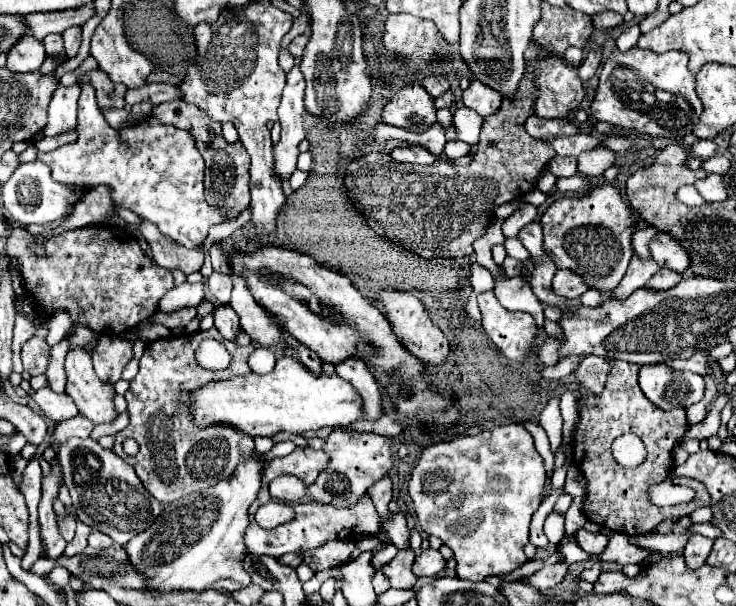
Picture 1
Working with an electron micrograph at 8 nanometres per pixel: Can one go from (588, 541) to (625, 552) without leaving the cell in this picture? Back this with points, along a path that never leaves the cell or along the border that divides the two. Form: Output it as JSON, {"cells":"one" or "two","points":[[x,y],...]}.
{"cells":"two","points":[[598,558],[599,555],[603,554],[604,550],[607,548],[607,545],[609,544],[609,538]]}

